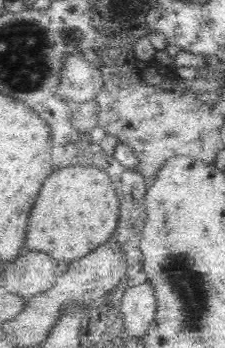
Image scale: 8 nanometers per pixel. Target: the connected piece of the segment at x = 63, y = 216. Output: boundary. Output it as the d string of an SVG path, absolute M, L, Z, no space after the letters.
M90 159L89 166L69 166L69 168L63 168L63 170L53 172L53 174L51 174L51 176L45 180L43 192L39 194L37 204L35 204L35 208L33 208L33 214L31 214L31 224L29 224L29 234L27 234L27 246L29 246L31 250L51 254L51 258L55 258L55 260L65 260L65 262L71 262L71 260L77 260L77 258L81 258L81 256L91 254L94 250L101 247L103 243L106 243L111 236L115 235L118 230L120 217L121 212L119 194L115 192L115 186L113 186L113 182L111 182L109 174L106 170L103 170L103 168L100 168L99 166L92 166Z

